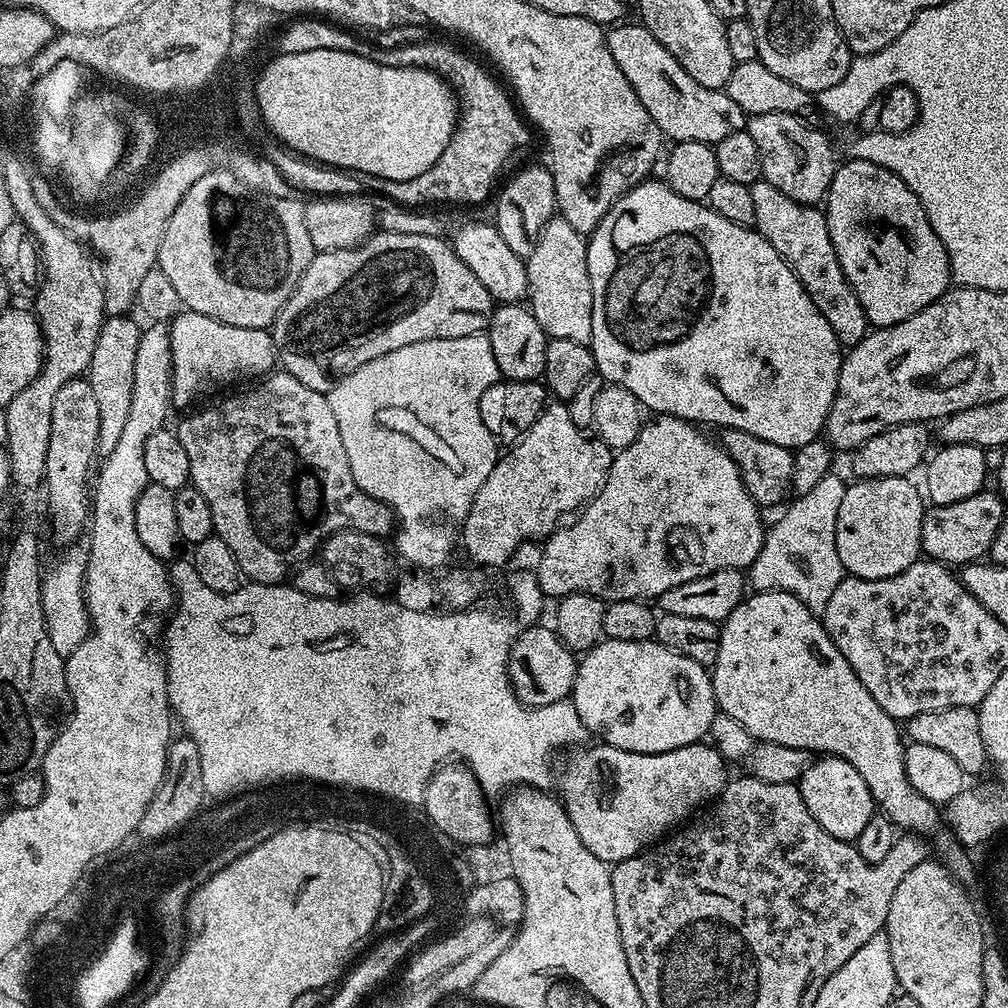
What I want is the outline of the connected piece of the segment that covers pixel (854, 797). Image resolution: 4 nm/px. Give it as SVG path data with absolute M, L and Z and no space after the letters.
M824 754L813 759L801 773L798 787L806 802L806 810L814 814L822 830L834 834L839 840L854 842L874 814L872 795L862 774L858 774L850 762L837 756Z

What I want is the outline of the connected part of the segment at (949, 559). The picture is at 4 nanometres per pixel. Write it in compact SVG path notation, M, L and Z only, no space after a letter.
M982 490L962 502L937 504L929 507L922 518L920 546L927 559L945 566L963 566L979 561L980 556L992 547L992 539L1000 528L1000 521L1006 512L1000 503L1001 497L995 491Z

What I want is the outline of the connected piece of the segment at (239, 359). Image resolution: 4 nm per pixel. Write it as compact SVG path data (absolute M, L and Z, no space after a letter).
M181 311L171 321L170 341L170 400L173 405L188 404L207 388L220 388L223 384L236 384L239 380L255 381L267 377L278 364L278 349L272 341L271 331L230 326L197 312Z

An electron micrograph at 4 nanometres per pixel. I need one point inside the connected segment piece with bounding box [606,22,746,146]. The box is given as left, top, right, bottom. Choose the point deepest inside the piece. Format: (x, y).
(683, 109)

